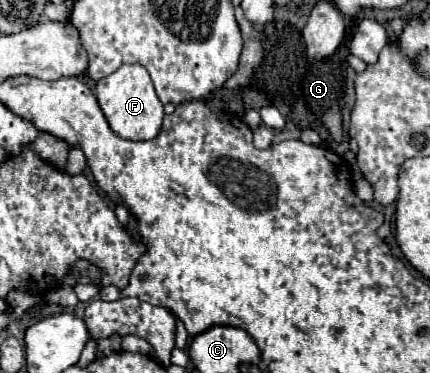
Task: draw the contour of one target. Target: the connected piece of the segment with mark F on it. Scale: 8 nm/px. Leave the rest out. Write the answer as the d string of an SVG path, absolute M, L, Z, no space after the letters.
M127 64L109 74L107 78L99 80L95 86L95 96L99 106L111 126L111 130L127 140L153 140L163 122L163 104L155 94L153 82L149 72L141 64Z

